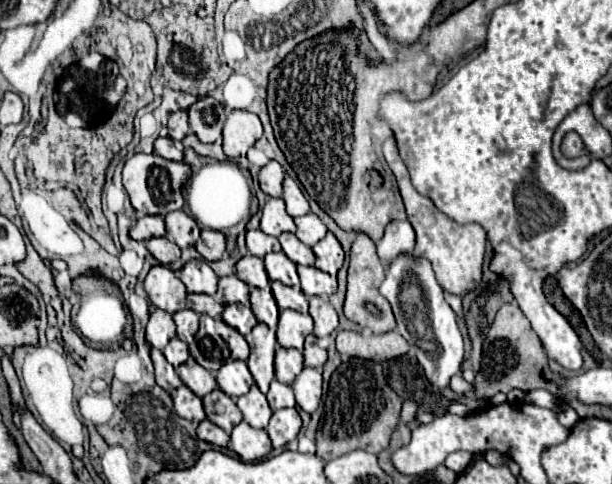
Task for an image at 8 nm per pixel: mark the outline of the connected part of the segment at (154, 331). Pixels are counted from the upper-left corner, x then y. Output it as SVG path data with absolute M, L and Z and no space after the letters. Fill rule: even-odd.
M153 309L147 323L147 341L151 343L151 347L163 349L171 337L175 337L173 317L163 309Z

